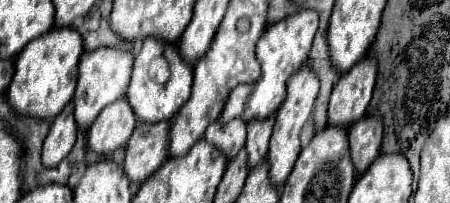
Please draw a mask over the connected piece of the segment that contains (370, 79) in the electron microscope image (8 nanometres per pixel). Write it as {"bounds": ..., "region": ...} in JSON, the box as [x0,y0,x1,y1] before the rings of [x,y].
{"bounds":[329,55,377,127],"region":[[[371,55],[341,75],[341,81],[335,85],[329,101],[329,125],[349,127],[365,115],[375,87],[375,77],[377,63]]]}

